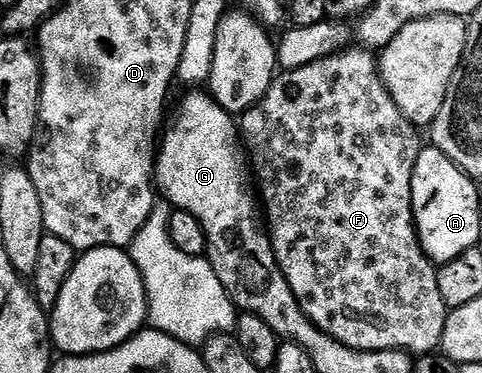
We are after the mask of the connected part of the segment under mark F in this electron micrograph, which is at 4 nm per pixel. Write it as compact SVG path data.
M343 50L335 55L325 56L322 60L312 62L308 66L291 68L275 75L262 101L249 108L247 112L241 113L240 136L244 141L249 163L252 165L253 175L256 177L256 188L260 193L261 203L264 205L264 220L268 225L274 256L304 315L325 336L331 336L333 340L341 340L345 348L357 352L430 354L441 345L448 309L440 298L438 268L423 250L422 243L418 240L418 229L414 226L412 174L416 166L416 158L424 144L423 141L418 141L419 129L406 120L404 114L400 114L398 107L392 102L382 82L382 75L378 71L375 53L370 50L350 51Z

